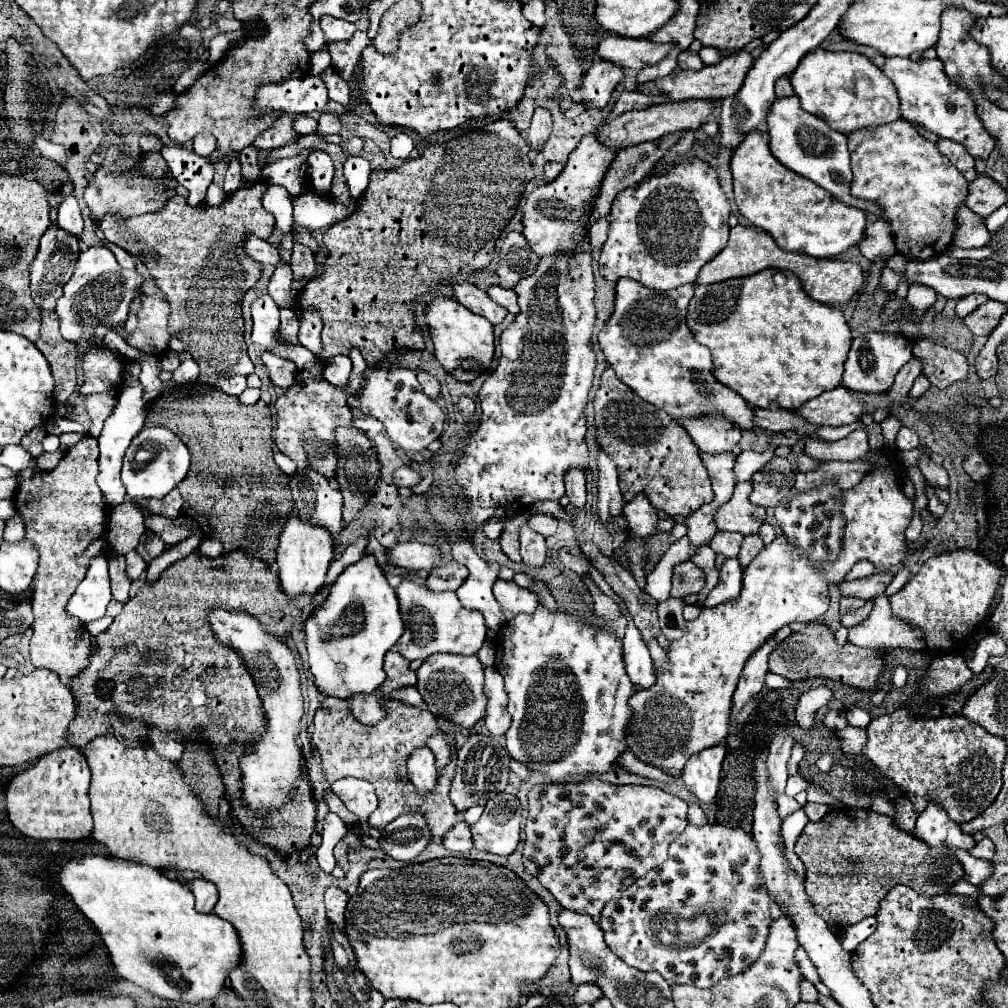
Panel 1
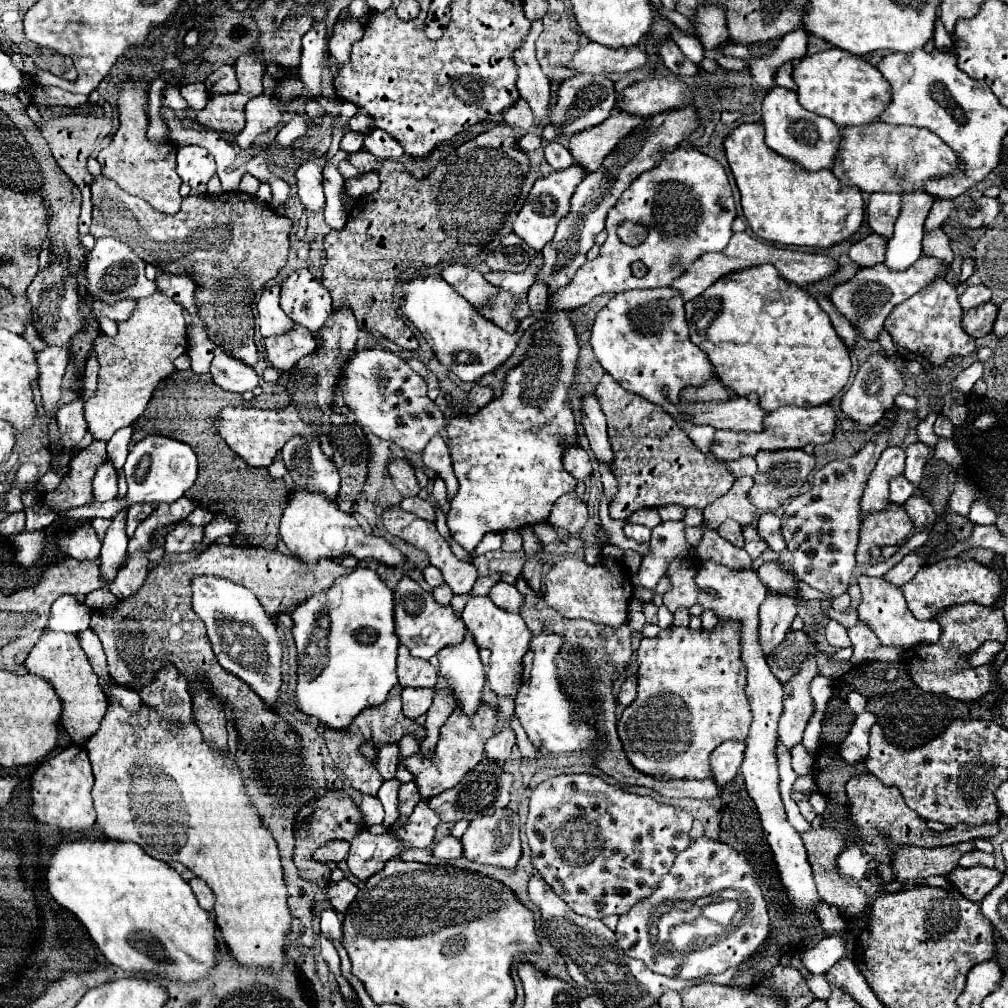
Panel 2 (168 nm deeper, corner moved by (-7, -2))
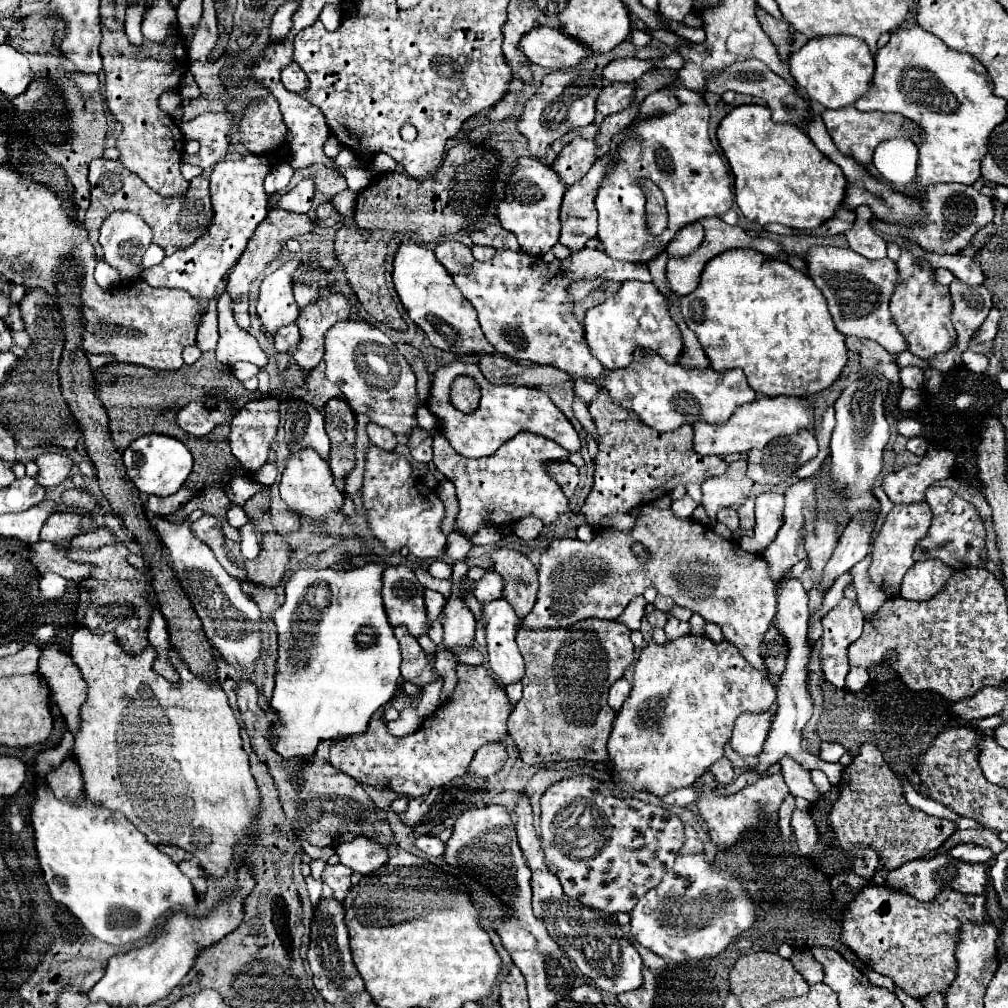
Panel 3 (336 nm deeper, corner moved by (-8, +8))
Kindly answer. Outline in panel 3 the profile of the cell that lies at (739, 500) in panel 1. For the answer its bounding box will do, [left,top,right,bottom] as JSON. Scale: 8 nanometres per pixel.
[701,460,753,526]

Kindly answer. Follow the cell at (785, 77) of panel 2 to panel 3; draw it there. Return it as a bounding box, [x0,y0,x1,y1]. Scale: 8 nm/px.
[757,6,793,60]

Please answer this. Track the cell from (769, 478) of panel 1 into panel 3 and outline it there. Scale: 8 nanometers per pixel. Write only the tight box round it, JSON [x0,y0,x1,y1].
[747,428,817,488]

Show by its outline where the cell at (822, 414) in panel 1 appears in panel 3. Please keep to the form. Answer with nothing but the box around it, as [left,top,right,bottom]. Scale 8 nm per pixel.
[693,396,815,456]

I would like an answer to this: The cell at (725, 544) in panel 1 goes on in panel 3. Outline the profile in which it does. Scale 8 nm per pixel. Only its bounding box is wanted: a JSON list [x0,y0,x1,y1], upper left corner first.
[717,508,739,532]

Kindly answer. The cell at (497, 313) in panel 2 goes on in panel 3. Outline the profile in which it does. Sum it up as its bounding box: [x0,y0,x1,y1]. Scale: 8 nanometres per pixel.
[453,248,651,404]

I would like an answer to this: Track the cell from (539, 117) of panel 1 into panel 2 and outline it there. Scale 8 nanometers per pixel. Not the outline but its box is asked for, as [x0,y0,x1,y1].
[516,20,552,122]

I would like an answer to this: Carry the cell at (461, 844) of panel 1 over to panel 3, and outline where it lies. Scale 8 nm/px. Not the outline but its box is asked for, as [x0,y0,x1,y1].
[413,836,445,856]

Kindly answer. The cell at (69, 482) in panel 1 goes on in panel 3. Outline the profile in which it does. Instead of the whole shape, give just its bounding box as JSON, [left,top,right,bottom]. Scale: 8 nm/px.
[39,644,85,734]

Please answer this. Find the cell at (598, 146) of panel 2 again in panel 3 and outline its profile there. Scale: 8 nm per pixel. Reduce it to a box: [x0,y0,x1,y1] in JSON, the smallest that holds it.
[551,138,595,186]

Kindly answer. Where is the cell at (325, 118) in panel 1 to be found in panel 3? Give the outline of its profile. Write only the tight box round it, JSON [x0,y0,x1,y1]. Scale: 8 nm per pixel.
[281,62,309,94]

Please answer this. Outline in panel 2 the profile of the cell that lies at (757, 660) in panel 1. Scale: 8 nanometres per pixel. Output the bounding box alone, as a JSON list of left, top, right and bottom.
[760,594,796,656]

